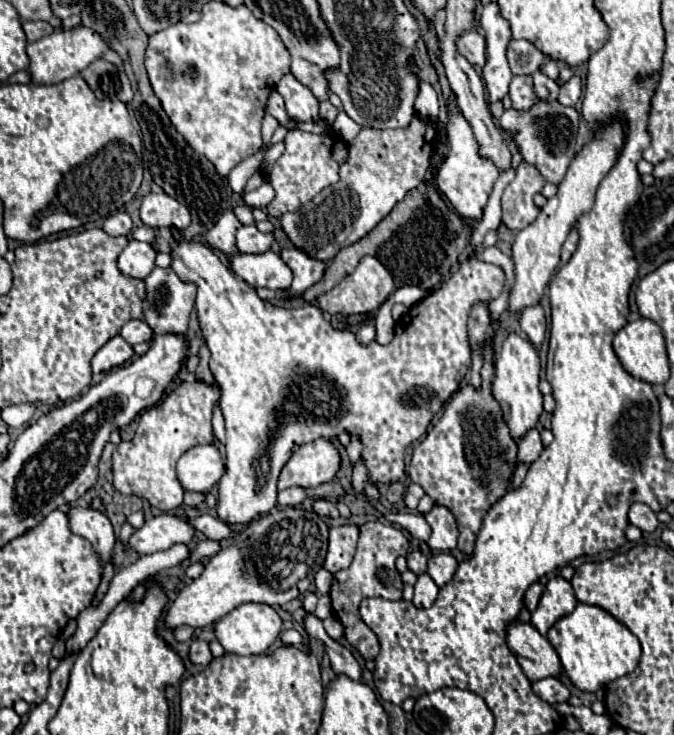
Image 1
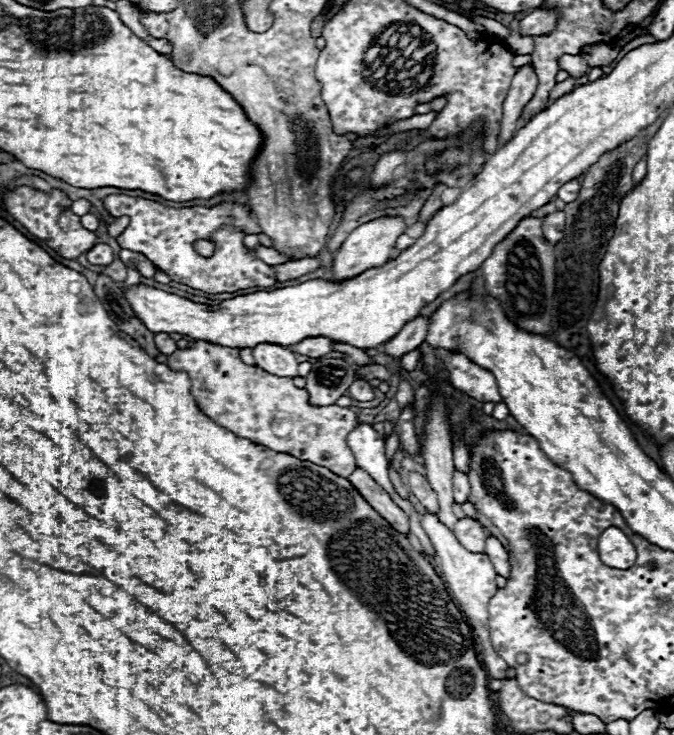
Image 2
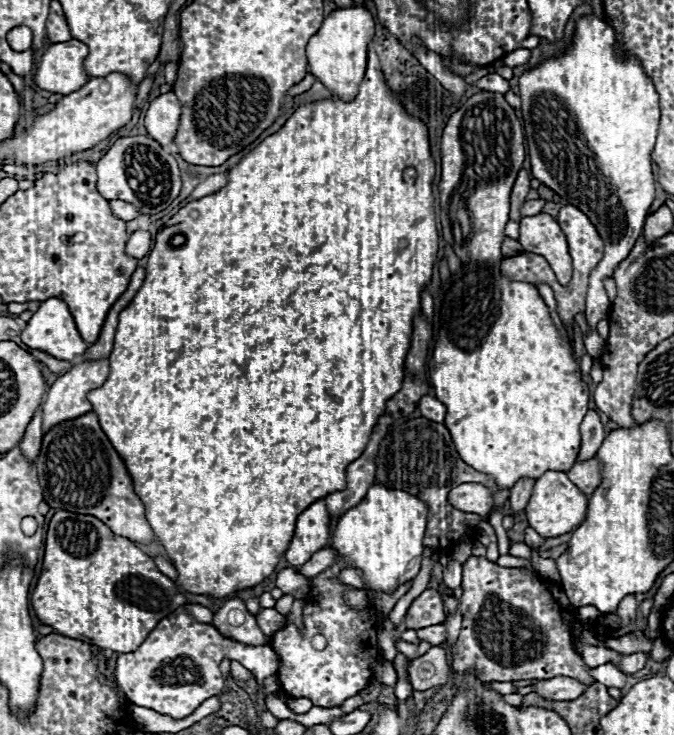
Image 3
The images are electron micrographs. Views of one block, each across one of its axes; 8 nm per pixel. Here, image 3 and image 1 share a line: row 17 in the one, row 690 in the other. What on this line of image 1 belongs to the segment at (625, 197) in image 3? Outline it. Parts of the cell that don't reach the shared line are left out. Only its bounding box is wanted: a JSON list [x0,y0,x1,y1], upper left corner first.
[548,602,640,692]

